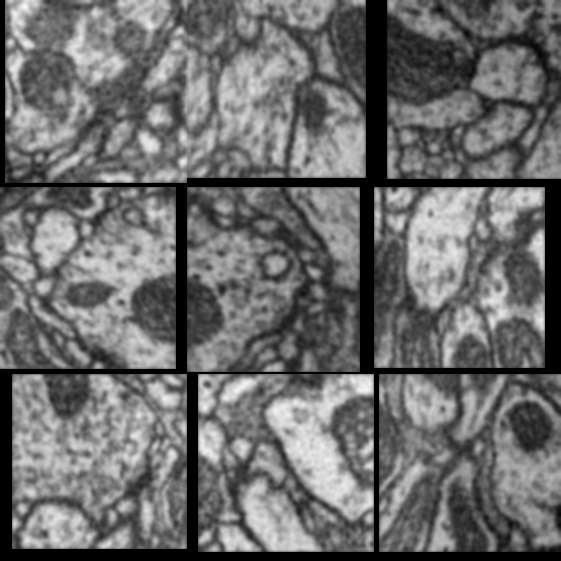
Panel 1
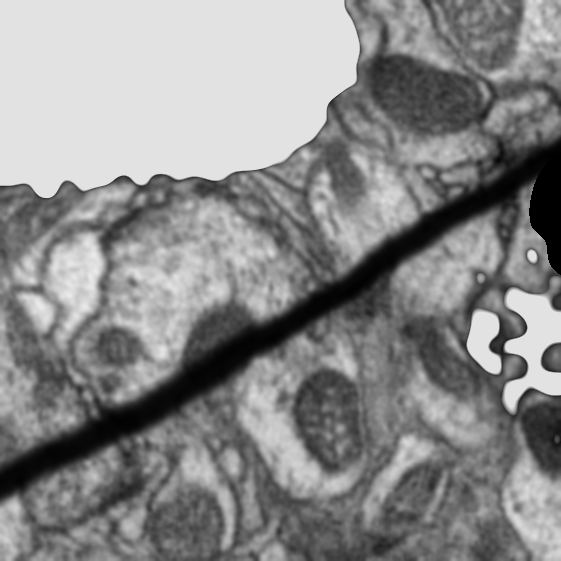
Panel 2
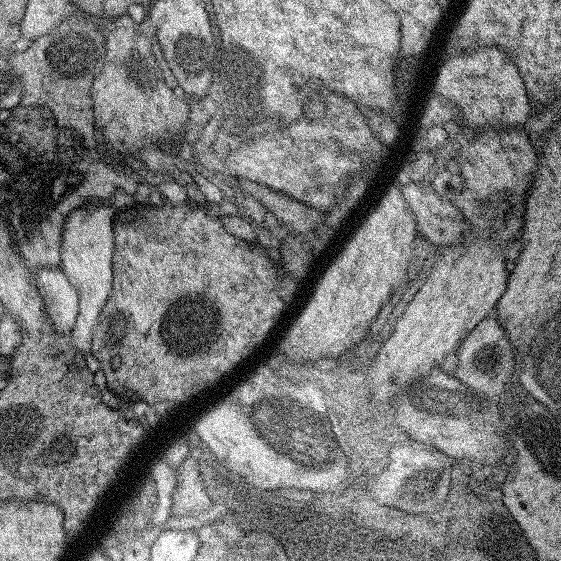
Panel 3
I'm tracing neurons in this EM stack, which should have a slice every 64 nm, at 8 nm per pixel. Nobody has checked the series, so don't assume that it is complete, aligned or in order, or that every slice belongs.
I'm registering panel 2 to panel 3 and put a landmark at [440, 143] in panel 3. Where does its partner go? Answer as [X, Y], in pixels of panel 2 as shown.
[473, 176]

